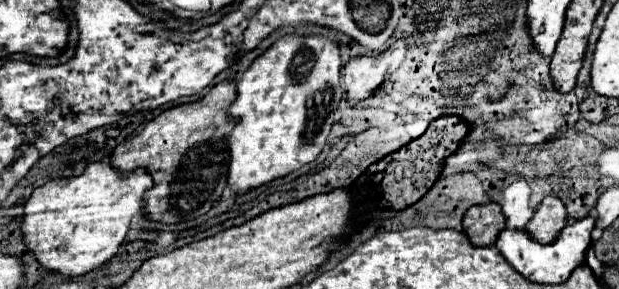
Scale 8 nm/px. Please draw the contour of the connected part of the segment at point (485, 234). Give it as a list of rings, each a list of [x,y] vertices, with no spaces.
[[[495,202],[471,206],[463,216],[463,230],[475,246],[491,246],[503,228],[505,218],[501,214],[501,206]]]

